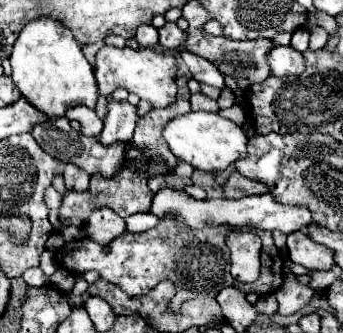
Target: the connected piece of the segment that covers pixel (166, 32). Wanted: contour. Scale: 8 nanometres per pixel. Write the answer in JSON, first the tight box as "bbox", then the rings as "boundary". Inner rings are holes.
{"bbox":[158,23,186,51],"boundary":[[[166,23],[164,27],[158,29],[158,33],[160,33],[160,45],[168,51],[178,49],[186,39],[186,33],[176,23]]]}

